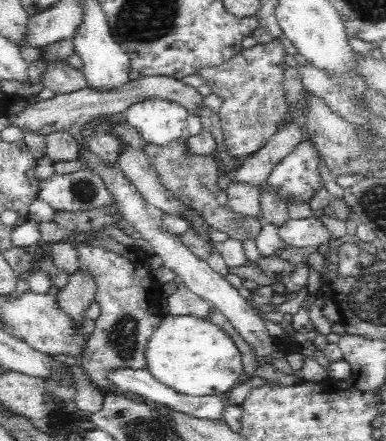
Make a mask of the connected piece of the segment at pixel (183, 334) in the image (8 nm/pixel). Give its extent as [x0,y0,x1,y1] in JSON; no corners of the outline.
[145,316,243,396]

